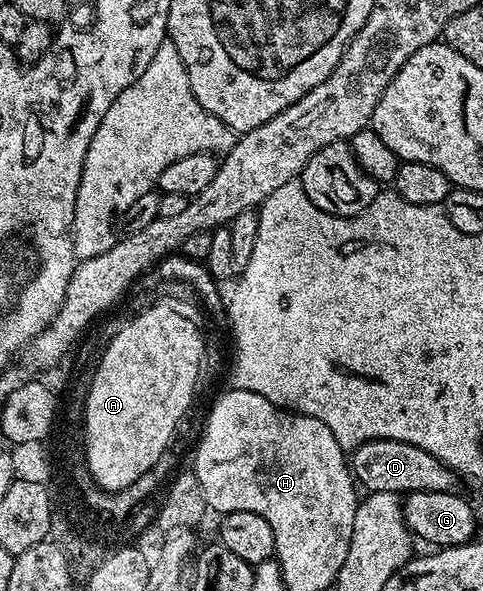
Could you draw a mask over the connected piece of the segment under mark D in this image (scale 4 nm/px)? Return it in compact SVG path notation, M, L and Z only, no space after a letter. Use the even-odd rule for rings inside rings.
M369 439L356 447L349 455L349 466L356 484L368 492L380 491L387 497L406 497L413 493L437 493L455 491L456 472L446 467L433 453L417 449L417 445L392 439Z

